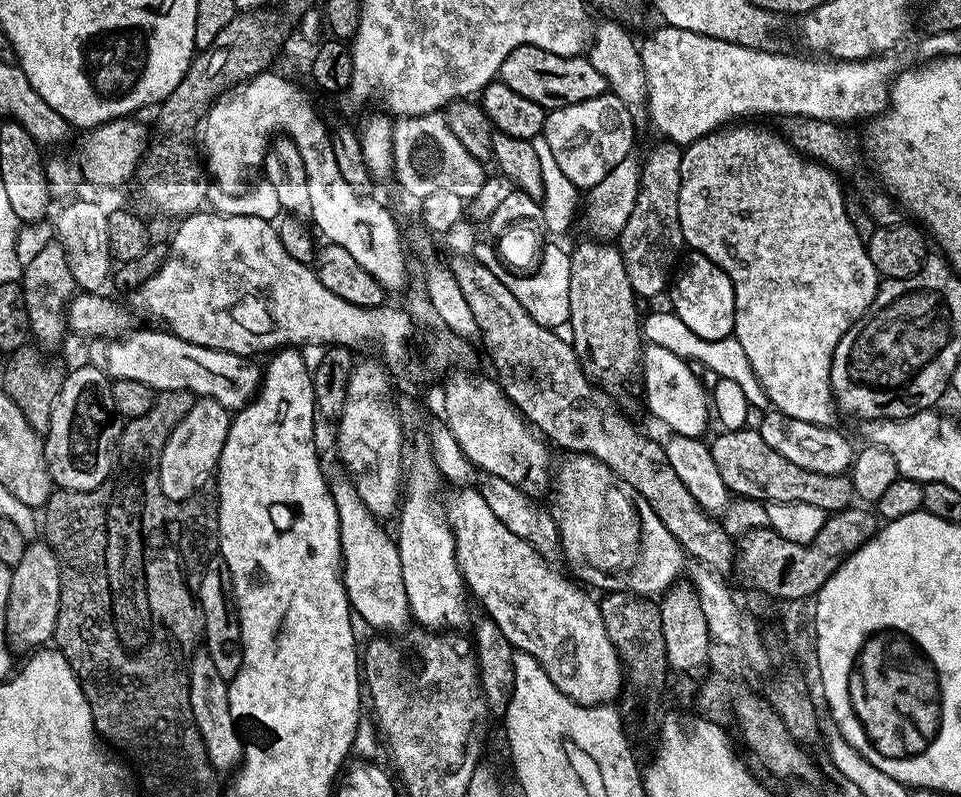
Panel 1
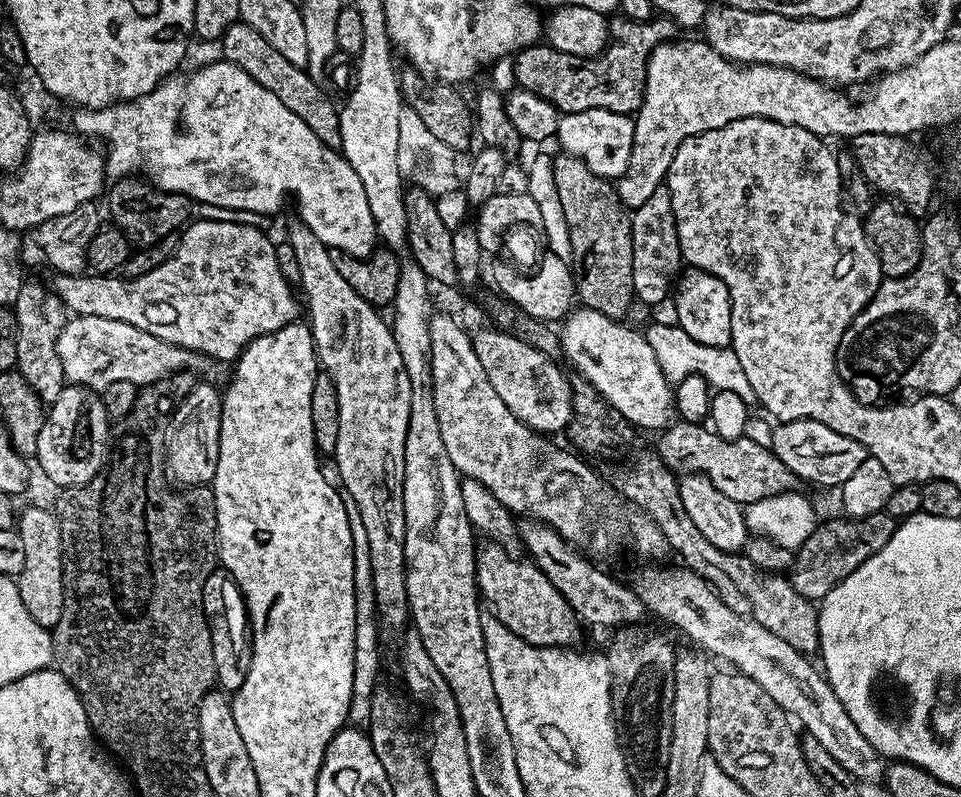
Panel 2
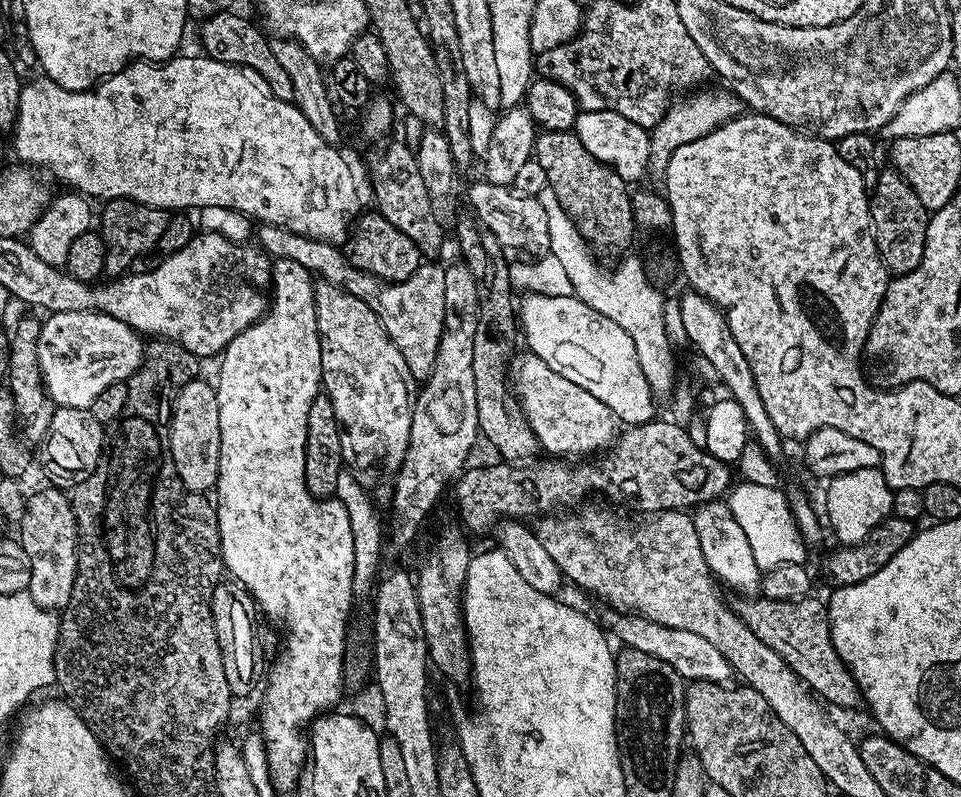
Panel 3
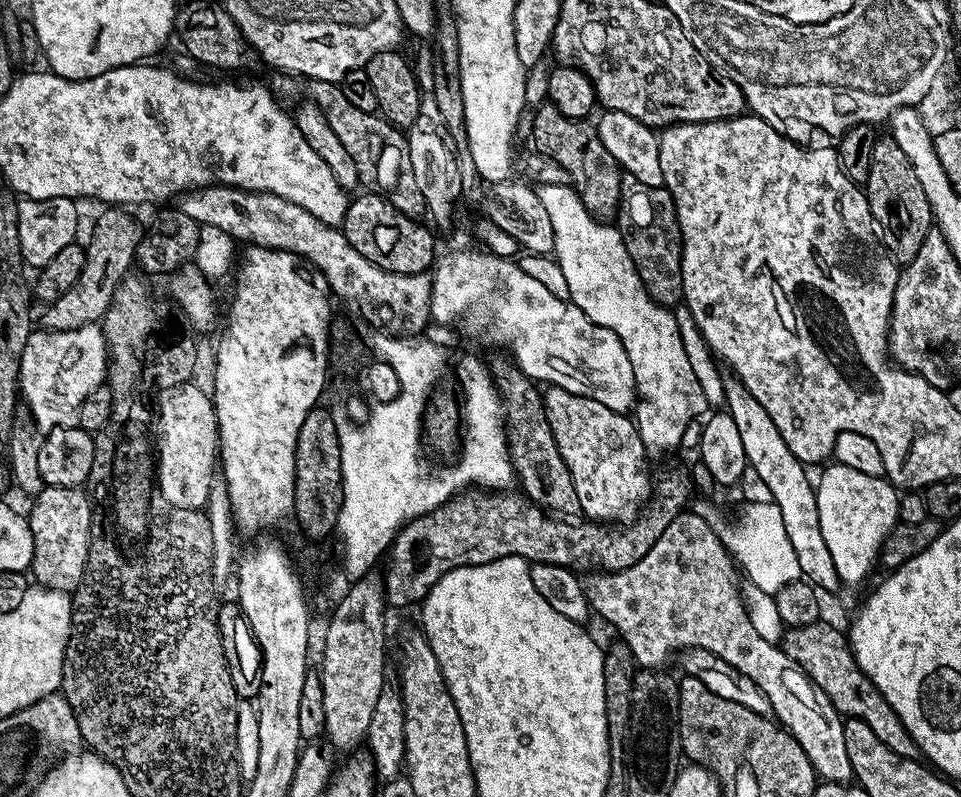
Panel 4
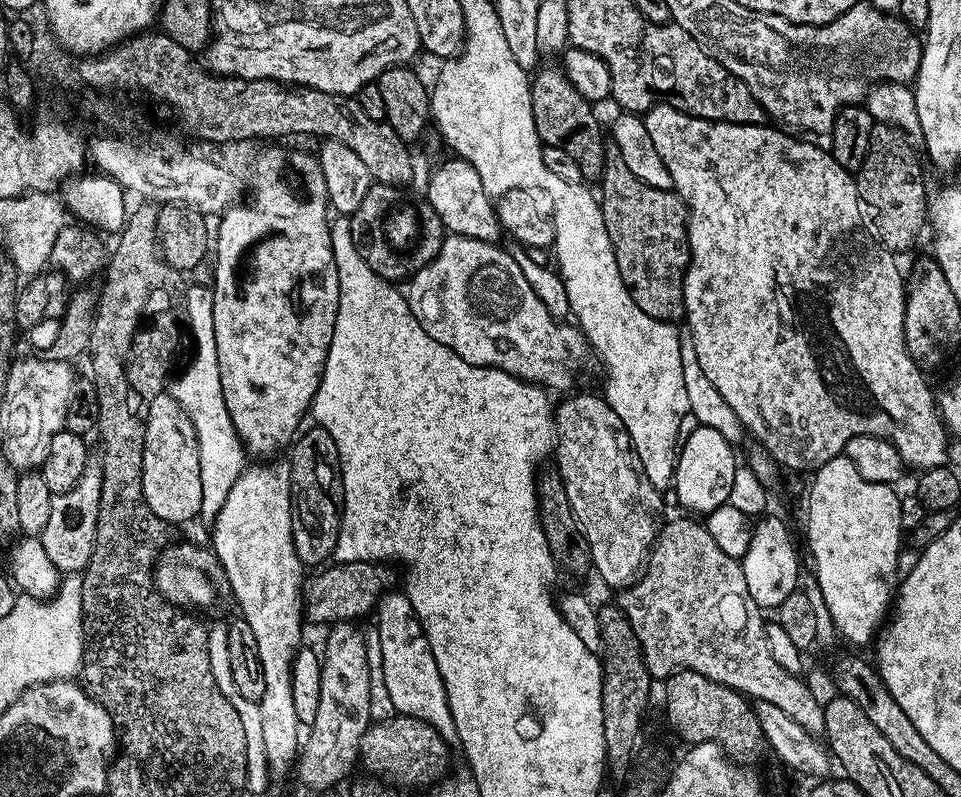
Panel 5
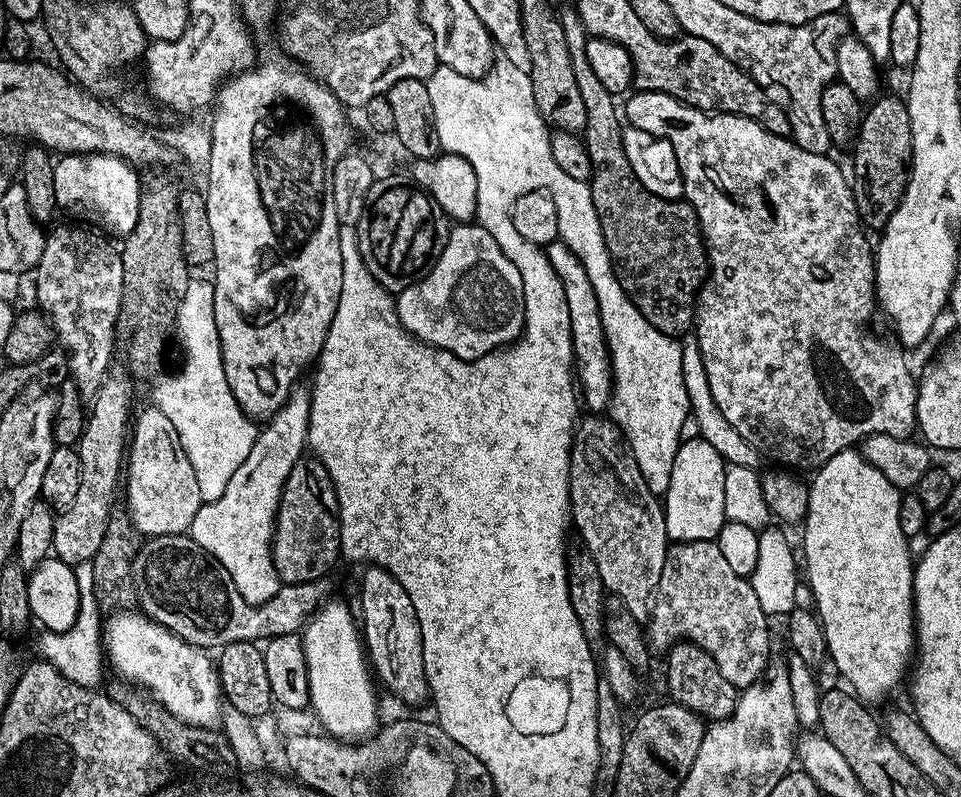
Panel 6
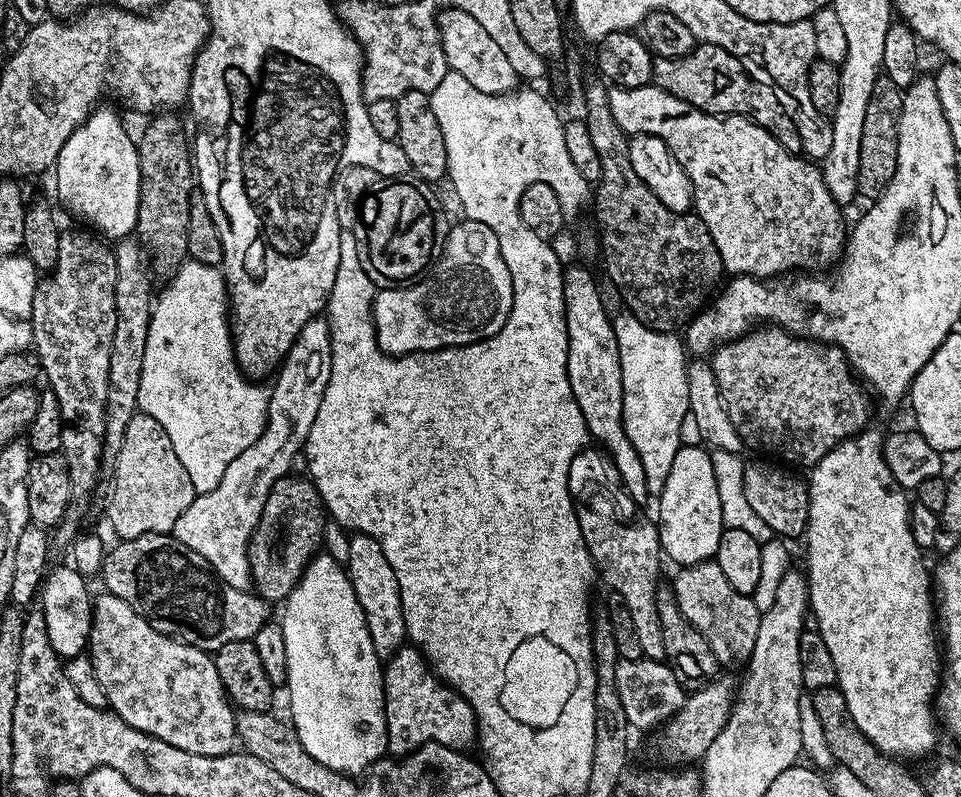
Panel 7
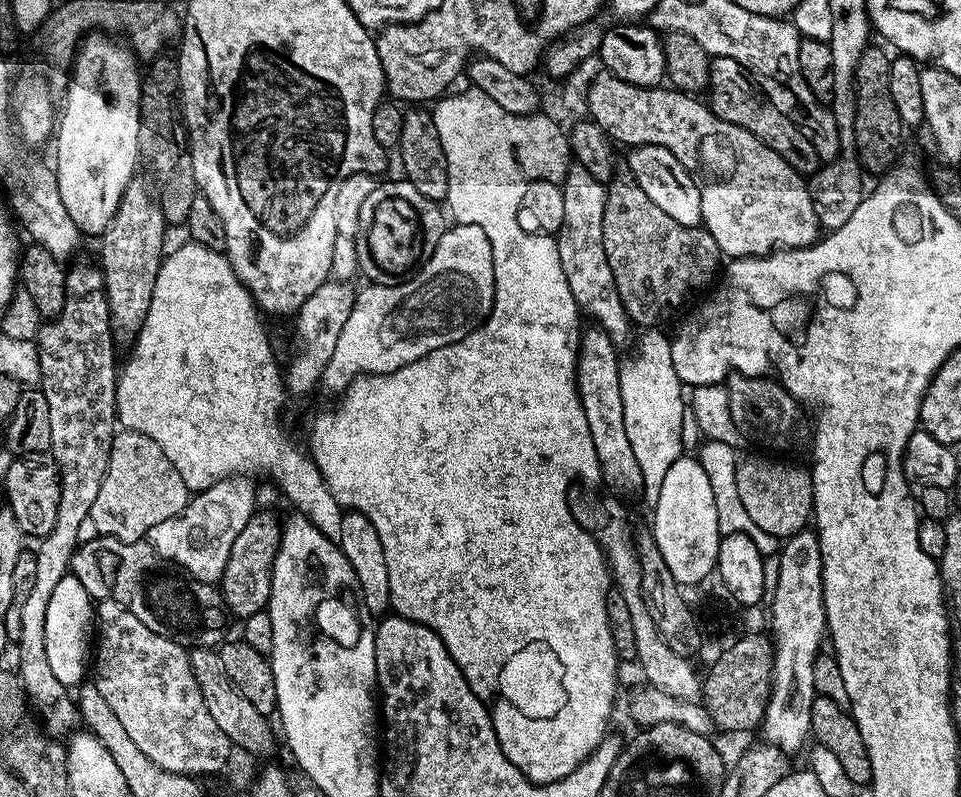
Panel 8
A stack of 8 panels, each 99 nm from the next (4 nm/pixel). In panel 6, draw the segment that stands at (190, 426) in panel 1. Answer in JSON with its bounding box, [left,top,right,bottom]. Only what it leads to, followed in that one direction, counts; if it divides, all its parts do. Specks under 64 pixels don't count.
[126,407,200,537]

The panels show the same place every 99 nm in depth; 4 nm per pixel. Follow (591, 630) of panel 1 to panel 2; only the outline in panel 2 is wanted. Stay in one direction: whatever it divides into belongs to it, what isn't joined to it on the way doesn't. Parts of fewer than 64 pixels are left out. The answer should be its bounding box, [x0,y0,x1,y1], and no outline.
[476,542,578,648]

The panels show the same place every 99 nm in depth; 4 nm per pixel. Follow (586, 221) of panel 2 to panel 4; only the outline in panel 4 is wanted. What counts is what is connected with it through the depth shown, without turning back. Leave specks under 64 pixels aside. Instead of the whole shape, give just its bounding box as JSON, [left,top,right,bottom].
[531,102,622,218]

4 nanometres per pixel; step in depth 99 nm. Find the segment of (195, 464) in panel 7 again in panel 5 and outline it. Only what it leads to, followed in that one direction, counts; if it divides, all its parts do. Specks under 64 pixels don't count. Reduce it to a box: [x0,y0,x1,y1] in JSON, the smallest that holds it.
[170,287,246,522]

